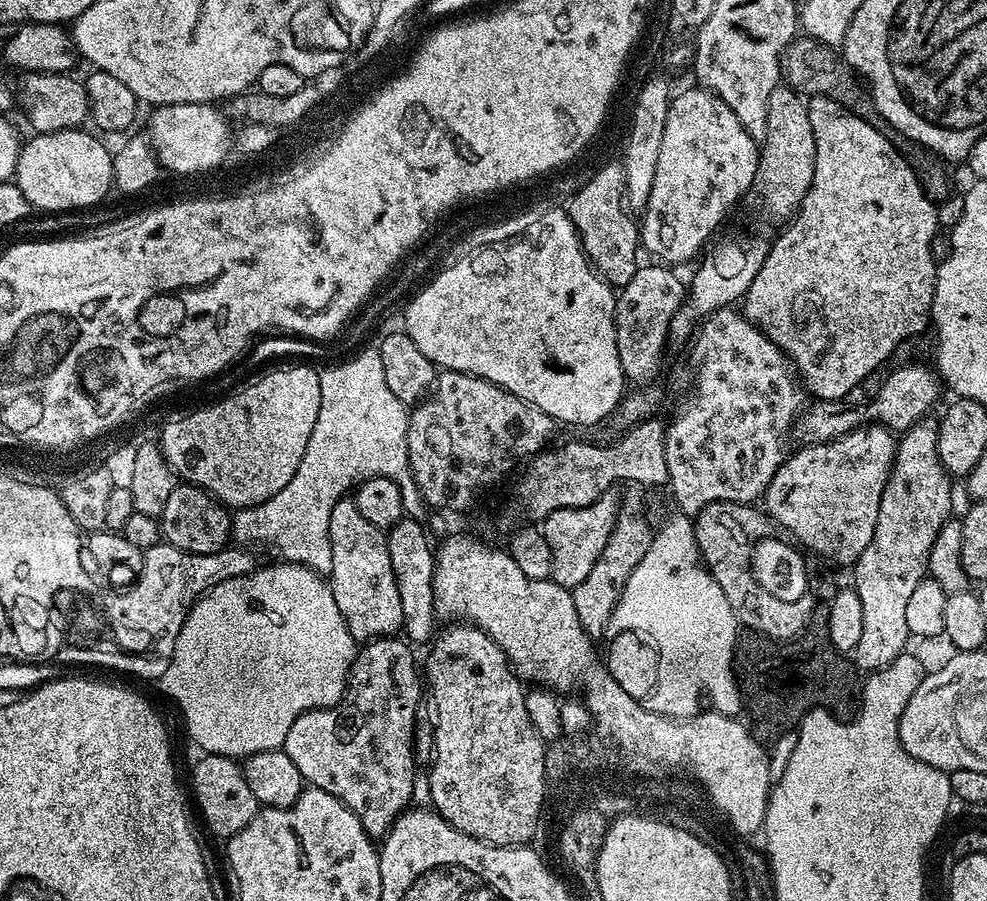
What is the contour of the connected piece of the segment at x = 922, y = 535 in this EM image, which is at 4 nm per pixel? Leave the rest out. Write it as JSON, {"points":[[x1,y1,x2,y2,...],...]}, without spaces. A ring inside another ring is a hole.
{"points":[[921,422,909,428,896,441,896,457,878,506,878,526,874,538,854,565,854,587,862,598,862,639,854,653,857,669,871,674,884,668,909,647,910,633,906,626,906,605,914,586,925,579,928,551,938,530,950,519,952,484,940,464,936,445,936,428]]}

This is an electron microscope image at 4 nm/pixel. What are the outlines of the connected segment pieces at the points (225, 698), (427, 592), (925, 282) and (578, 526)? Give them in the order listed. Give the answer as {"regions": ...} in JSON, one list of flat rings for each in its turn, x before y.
{"regions":[[[275,562,257,567,244,576,230,576,220,584,215,584,208,592,197,598,194,606,186,614,186,622,182,622,182,630,174,642,174,654,166,666,162,677,164,692,180,707,184,715,184,724,192,735,192,740,204,754,214,756,231,756,247,758,256,752,265,752,271,748,283,749,286,730,294,726,294,718,315,708,331,708,344,696,348,686,348,676,352,672,352,664,356,661,358,642,350,634,346,622,342,618,342,610,338,610,338,602,334,602,331,583,321,573,315,572,304,564,291,562]],[[401,518,394,527,387,529,390,566,398,586,398,598,402,598,403,635,413,645,431,641,434,636,434,609,432,606,432,566,434,563,434,544,424,533,425,525,419,520]],[[813,96,808,100,808,113,810,114,810,127,814,130,814,146,816,147,816,161,814,162,814,178,810,182,810,190,806,194,806,198,800,204,800,209,797,210,795,216,791,217,788,229,781,234,777,240,771,241,768,253,766,254,766,262,762,262,762,270,758,270,758,274,754,274,754,282,750,282,750,288,746,290,742,299,742,311,744,317,753,324,754,327,760,328,764,332,766,338,770,338,770,342,774,342,774,346,778,346,782,349,785,356,792,361,795,371,798,373,799,379,802,381,803,387,807,389,809,393,812,392,816,395,817,401,822,400,839,400,845,399,844,395,847,394,851,388,856,388,896,347,899,346,903,340,908,340,911,336,916,336,925,327,926,329,930,324,930,317,932,314,932,299,934,298,934,286,936,285,936,266,937,261,932,260,932,239,936,236,936,207,932,199,930,199,922,190,922,186,918,182,918,178,914,174,914,170,904,160,904,156,898,151,896,147,890,143,887,135,883,131,879,132,871,123,871,119,863,116,855,116,853,112,849,112,848,109,843,108,837,100,831,100,829,96]],[[605,494,585,508,559,508,545,516,542,531,550,548,552,575,550,579,558,586,573,589,588,575,606,546,618,511,618,500,612,494]]]}

